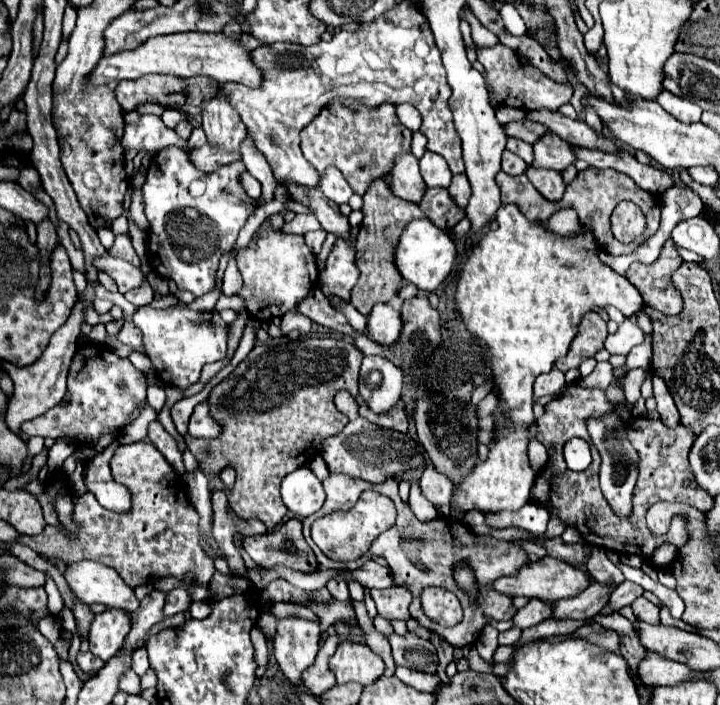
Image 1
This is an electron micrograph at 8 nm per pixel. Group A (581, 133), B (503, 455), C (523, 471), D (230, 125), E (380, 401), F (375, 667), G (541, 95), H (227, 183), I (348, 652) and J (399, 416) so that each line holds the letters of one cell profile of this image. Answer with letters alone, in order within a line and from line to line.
A
B C
D
E
F I
G
H
J

